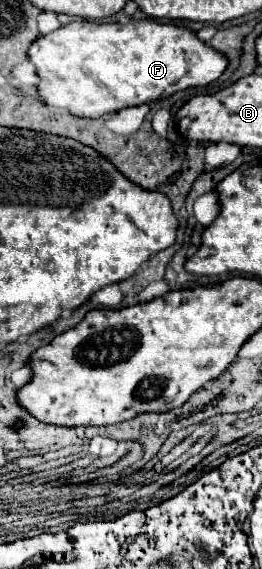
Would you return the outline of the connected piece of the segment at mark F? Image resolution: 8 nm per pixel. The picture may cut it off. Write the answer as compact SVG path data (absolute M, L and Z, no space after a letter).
M152 19L124 25L72 21L38 37L28 49L28 59L36 67L42 101L86 119L158 101L188 87L208 85L224 73L228 63L222 53L198 41L190 29Z

